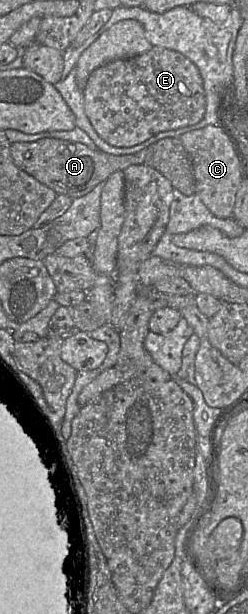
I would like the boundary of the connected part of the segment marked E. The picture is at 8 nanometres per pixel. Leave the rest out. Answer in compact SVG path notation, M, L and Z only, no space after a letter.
M157 46L138 56L98 67L89 75L83 95L91 126L103 141L114 147L133 147L160 132L195 125L206 111L203 79L197 66L180 52Z

